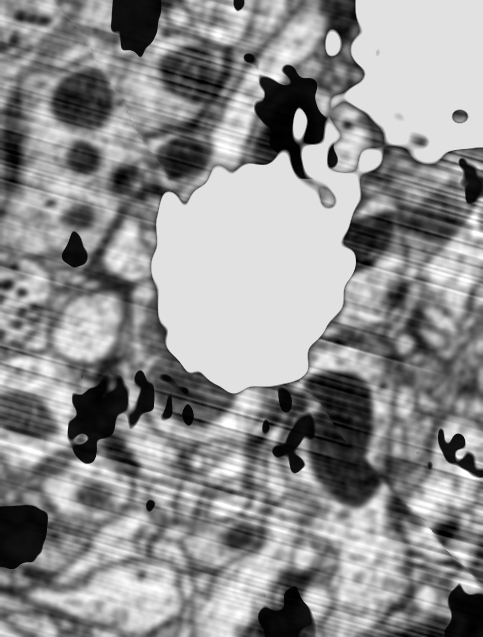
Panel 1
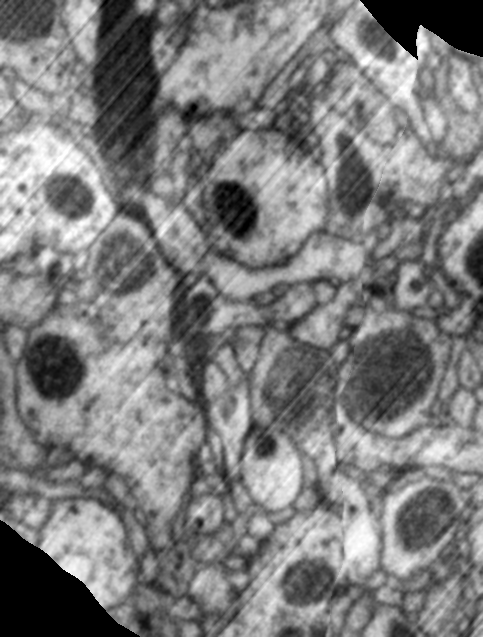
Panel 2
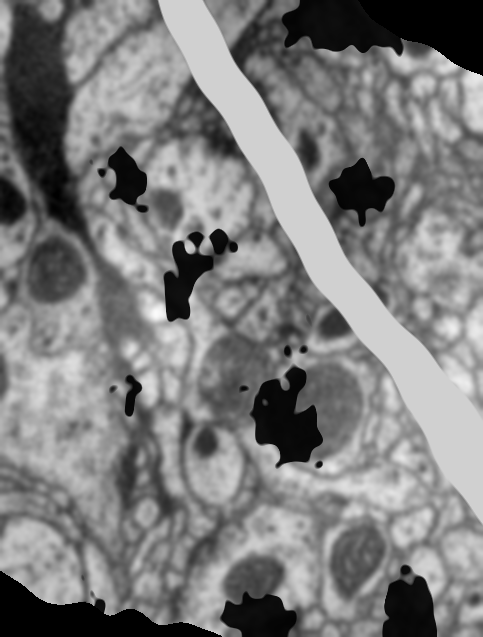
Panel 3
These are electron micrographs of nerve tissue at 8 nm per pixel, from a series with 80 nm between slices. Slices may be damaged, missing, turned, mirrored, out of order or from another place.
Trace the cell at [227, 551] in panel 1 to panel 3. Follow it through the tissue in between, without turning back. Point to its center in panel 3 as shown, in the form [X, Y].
[453, 512]

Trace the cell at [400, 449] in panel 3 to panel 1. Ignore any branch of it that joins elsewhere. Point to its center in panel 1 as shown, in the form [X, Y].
[224, 506]

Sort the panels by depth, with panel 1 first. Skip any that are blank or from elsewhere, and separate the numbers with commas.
1, 2, 3

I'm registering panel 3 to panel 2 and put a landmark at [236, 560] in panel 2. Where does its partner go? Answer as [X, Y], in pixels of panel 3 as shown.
[175, 564]

